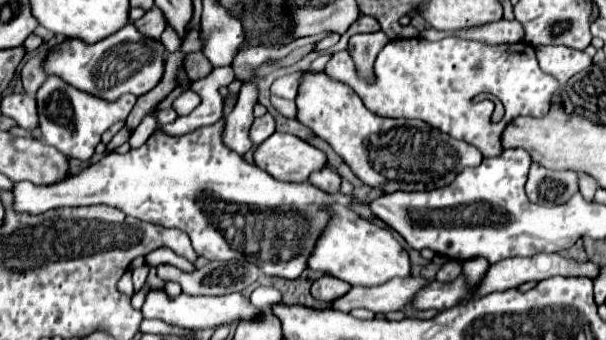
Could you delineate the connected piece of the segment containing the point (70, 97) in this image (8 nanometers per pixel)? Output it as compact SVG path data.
M48 76L44 86L36 94L38 114L40 114L40 130L42 140L48 146L58 148L68 158L90 160L94 148L100 144L100 136L116 122L126 122L128 112L132 112L136 104L136 96L124 94L116 102L106 102L96 96L88 96L86 92L78 92L56 76Z

